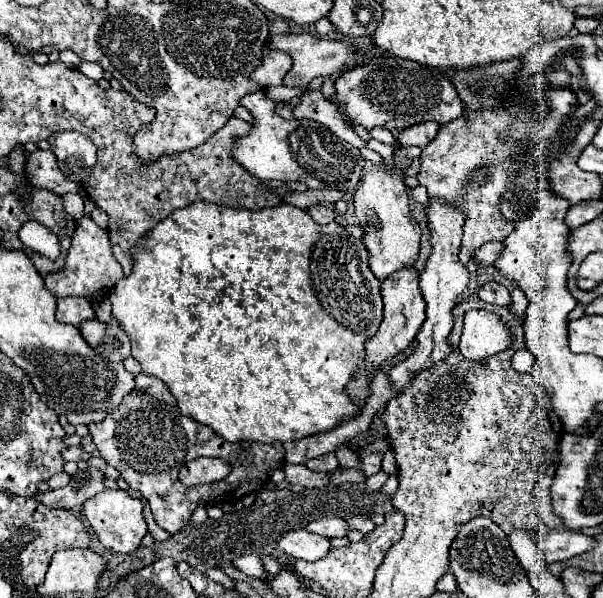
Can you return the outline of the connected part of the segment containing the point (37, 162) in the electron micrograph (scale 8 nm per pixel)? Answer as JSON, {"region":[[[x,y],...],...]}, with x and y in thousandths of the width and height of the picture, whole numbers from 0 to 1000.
{"region":[[[58,251],[55,258],[45,261],[45,298],[58,314],[85,318],[88,324],[98,328],[131,318],[131,308],[111,304],[85,251]]]}

